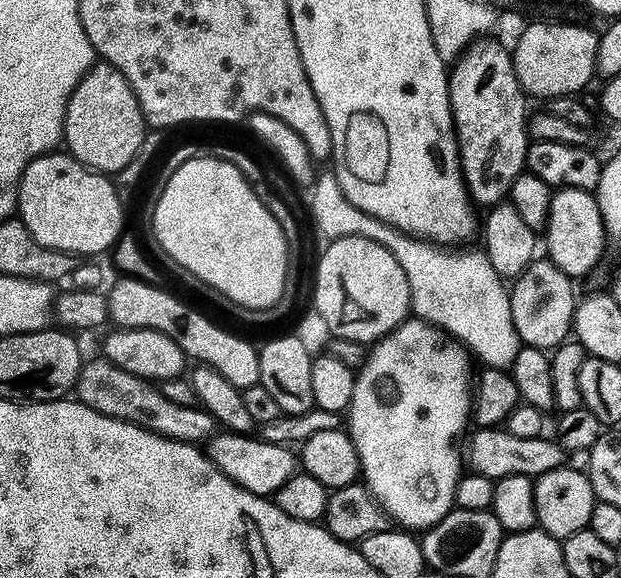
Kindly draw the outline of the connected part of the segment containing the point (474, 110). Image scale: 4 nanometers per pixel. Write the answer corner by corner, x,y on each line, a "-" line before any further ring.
493,38
470,43
447,71
461,177
470,200
477,205
492,205
508,196
515,177
526,170
531,142
525,111
527,96
515,77
510,48

